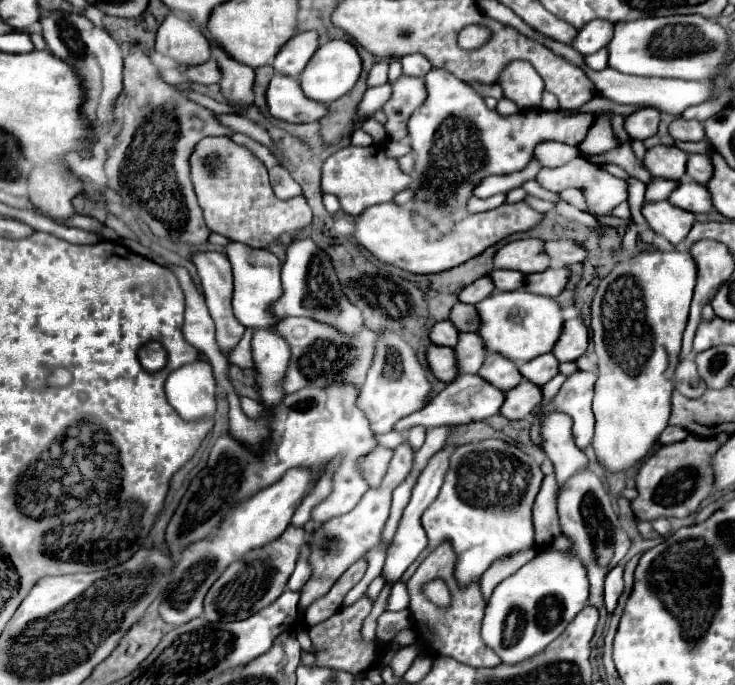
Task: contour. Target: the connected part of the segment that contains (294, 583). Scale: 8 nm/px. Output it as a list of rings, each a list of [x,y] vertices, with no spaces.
[[[308,552],[302,554],[302,558],[296,564],[296,570],[288,581],[288,590],[299,591],[310,578],[310,566],[308,566]]]

